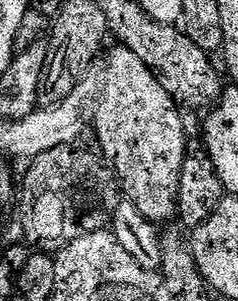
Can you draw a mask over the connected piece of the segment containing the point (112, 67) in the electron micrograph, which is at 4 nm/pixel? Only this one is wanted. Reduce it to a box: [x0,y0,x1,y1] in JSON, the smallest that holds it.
[92,46,187,226]

